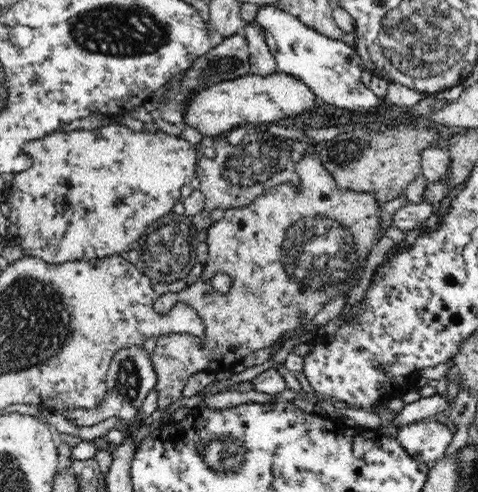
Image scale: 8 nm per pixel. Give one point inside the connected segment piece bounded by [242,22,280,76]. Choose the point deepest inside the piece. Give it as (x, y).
(263, 62)

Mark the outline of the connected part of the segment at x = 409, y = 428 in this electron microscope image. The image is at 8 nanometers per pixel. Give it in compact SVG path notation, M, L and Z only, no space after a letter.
M421 421L400 427L394 434L412 458L426 463L446 454L454 430L449 423Z

